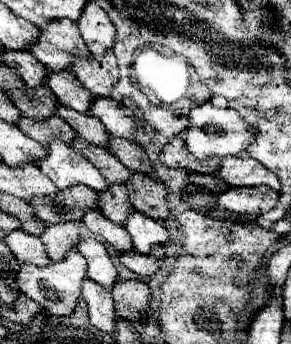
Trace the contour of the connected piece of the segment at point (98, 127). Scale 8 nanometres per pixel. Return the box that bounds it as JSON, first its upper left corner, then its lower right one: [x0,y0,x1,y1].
[57,105,109,147]

